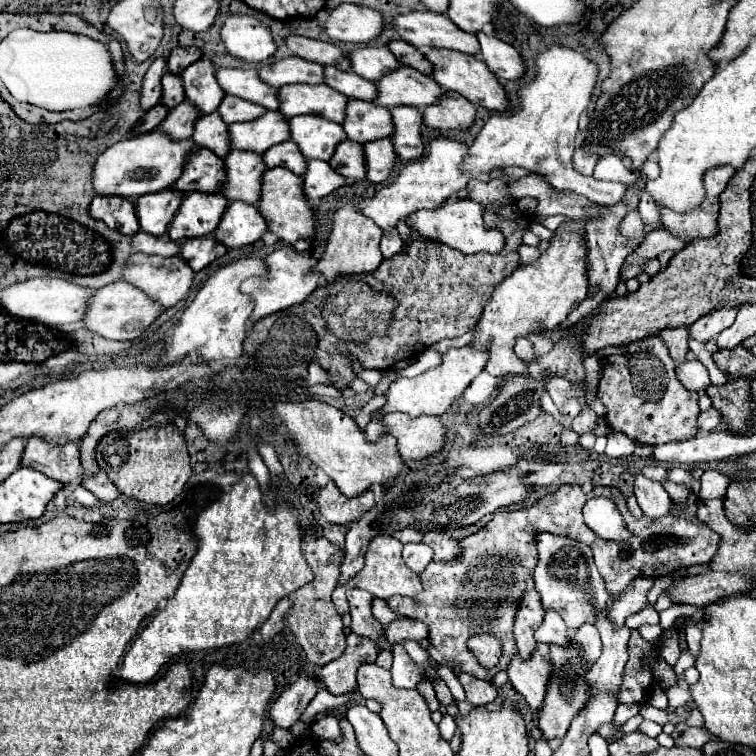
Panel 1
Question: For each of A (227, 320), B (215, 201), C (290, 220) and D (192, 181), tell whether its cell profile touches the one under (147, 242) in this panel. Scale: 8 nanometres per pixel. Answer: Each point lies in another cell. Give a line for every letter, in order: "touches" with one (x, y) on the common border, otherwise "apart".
A: apart
B: touches (171, 239)
C: apart
D: apart

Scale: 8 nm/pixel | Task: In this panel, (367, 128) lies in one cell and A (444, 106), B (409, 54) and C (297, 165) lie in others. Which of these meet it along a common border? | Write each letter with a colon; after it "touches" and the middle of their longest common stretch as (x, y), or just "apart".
A: apart
B: apart
C: apart

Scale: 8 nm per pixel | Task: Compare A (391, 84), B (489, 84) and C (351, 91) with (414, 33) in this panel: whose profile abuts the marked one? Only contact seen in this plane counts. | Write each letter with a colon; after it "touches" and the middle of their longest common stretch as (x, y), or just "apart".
A: apart
B: touches (451, 49)
C: apart

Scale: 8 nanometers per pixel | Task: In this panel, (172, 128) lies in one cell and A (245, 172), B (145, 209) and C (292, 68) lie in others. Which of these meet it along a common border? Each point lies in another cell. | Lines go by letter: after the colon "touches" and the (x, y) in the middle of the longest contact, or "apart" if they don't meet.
A: apart
B: apart
C: apart

